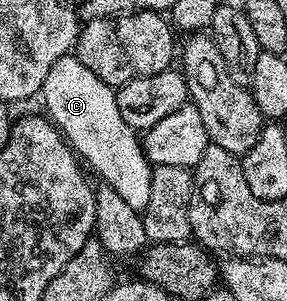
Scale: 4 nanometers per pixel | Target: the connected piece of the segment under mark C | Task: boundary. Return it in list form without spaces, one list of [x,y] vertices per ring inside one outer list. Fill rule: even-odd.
[[[72,53],[62,56],[48,69],[40,90],[49,120],[61,130],[70,148],[92,173],[94,171],[102,177],[103,184],[119,192],[128,207],[142,213],[146,210],[152,189],[153,166],[144,152],[137,130],[128,127],[121,118],[115,95],[113,86],[92,74]]]

